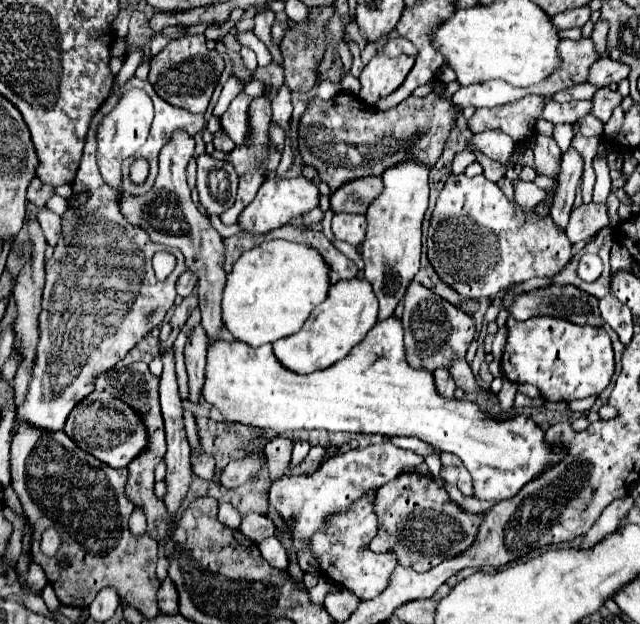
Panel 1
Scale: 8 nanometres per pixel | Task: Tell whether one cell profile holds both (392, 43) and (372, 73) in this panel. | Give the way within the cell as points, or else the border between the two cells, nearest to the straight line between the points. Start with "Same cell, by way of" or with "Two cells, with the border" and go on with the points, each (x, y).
Two cells, with the border (383, 53), (390, 57), (399, 57), (402, 55), (407, 55), (416, 58)

